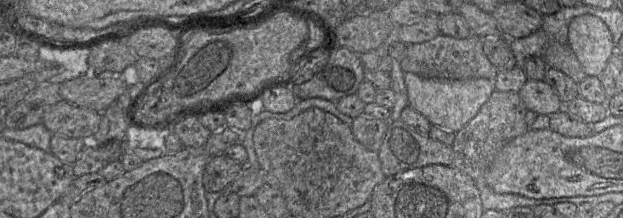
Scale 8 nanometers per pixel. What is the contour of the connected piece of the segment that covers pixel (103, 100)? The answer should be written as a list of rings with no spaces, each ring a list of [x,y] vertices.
[[[112,72],[85,74],[60,84],[60,95],[73,105],[104,112],[126,90],[122,76]]]

